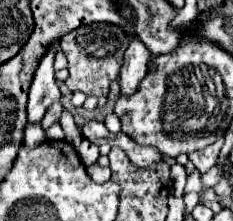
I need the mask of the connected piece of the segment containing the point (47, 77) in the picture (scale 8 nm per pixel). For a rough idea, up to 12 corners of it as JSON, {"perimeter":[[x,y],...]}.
{"perimeter":[[58,42],[38,60],[28,90],[28,122],[44,118],[60,100],[54,78]]}

